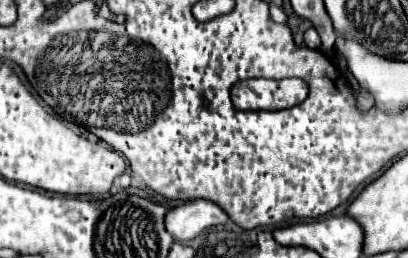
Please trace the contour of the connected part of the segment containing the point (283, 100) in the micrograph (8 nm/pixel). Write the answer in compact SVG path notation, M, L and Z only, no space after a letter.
M252 78L232 86L232 104L238 110L282 110L308 96L308 84L300 78L264 80Z

